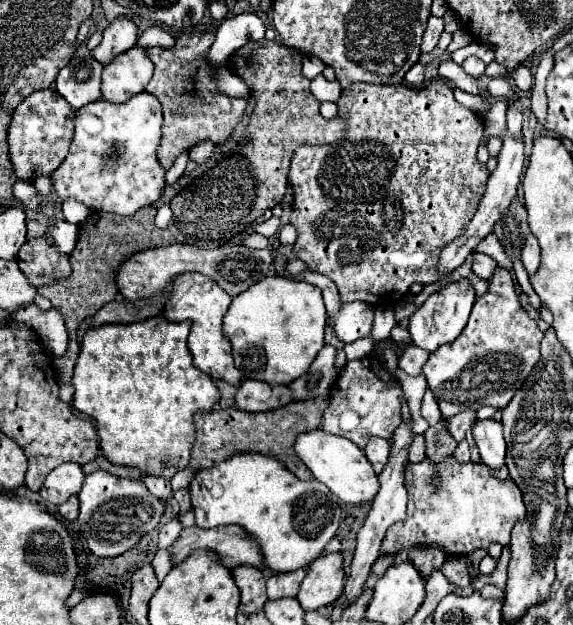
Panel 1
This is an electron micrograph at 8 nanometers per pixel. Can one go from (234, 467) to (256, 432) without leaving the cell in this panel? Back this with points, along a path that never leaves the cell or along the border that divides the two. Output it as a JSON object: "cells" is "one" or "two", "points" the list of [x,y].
{"cells":"two","points":[[195,474],[204,469],[212,468],[217,462],[227,461],[232,455],[237,455],[238,453],[259,453],[273,457],[294,475]]}

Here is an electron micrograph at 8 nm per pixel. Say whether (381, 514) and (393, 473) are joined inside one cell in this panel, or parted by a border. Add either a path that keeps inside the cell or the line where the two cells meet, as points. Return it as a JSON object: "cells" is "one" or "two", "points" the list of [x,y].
{"cells":"one","points":[[391,485]]}

